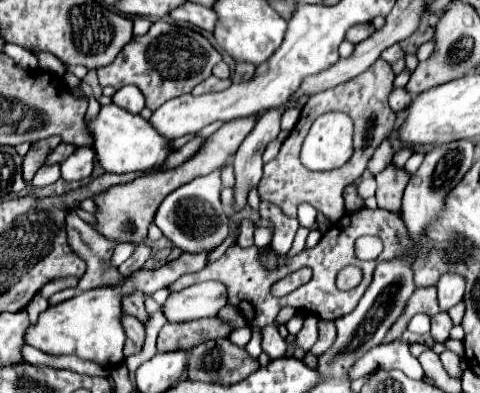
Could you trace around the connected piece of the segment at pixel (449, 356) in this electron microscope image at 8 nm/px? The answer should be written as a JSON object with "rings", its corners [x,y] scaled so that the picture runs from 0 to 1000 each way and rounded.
{"rings":[[[925,893],[917,908],[921,908],[921,929],[925,929],[925,939],[929,939],[942,959],[958,959],[958,939],[954,939],[958,908],[954,908],[950,898],[942,898],[942,893]]]}

